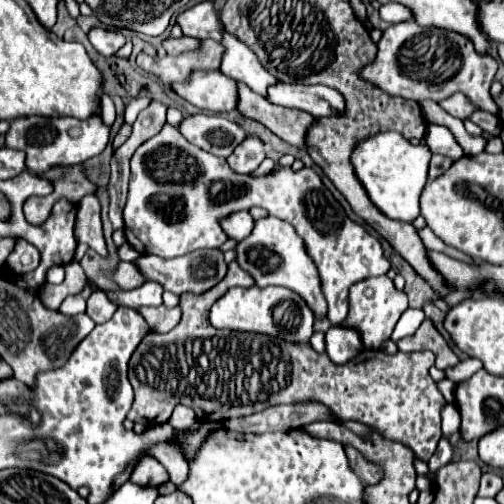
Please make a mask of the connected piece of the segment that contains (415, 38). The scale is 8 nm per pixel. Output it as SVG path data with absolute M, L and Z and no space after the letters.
M405 21L385 29L377 47L377 59L361 69L361 77L379 85L383 91L413 101L443 101L461 91L483 111L497 113L497 105L489 95L491 81L497 73L497 61L489 55L479 55L465 35Z

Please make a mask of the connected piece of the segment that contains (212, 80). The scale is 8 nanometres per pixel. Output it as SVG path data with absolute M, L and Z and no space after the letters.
M195 69L189 83L173 83L173 91L199 109L227 113L237 105L237 83L221 71Z

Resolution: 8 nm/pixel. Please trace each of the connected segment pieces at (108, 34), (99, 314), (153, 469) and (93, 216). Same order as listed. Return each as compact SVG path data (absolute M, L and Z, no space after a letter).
M91 29L89 41L105 57L115 55L127 43L127 39L121 33L117 33L117 31L105 31L105 29Z
M89 281L93 293L87 299L87 315L95 321L95 323L105 323L113 317L113 313L117 311L117 305L111 303L111 299L105 295L105 291L101 287L97 287L93 281Z
M143 457L139 461L139 465L135 467L133 475L131 475L131 481L137 483L137 485L151 485L151 487L159 487L163 483L169 481L169 473L167 469L155 461L153 457Z
M89 193L79 201L75 237L77 241L89 243L89 247L93 247L93 251L97 251L101 257L107 257L107 245L101 227L101 203L95 193Z

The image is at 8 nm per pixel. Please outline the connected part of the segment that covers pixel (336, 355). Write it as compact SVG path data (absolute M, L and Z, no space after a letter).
M331 327L325 333L325 345L329 359L337 365L351 361L363 349L361 337L355 333L355 329L343 329L343 327Z

